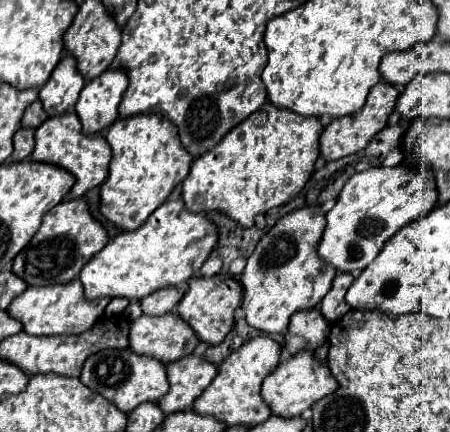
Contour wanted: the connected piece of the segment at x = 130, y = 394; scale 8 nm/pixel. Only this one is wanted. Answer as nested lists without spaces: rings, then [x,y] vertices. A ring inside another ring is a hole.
[[[116,348],[102,350],[100,354],[88,358],[80,380],[88,384],[92,390],[100,392],[106,400],[114,402],[122,412],[130,412],[142,402],[156,402],[170,388],[166,378],[166,366],[162,362],[154,358],[144,358],[132,350],[116,350]]]

